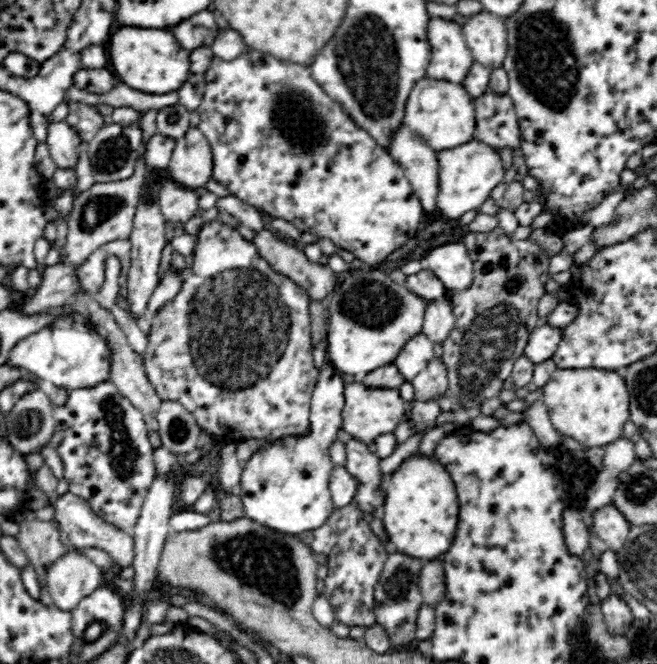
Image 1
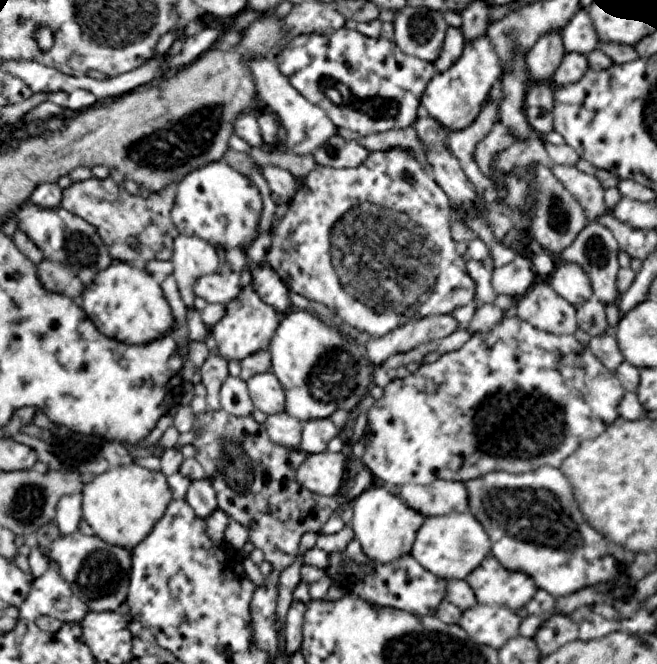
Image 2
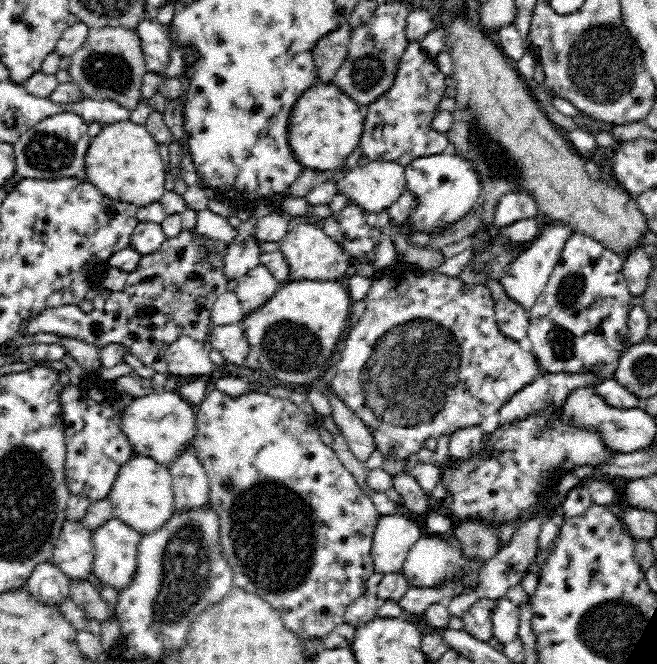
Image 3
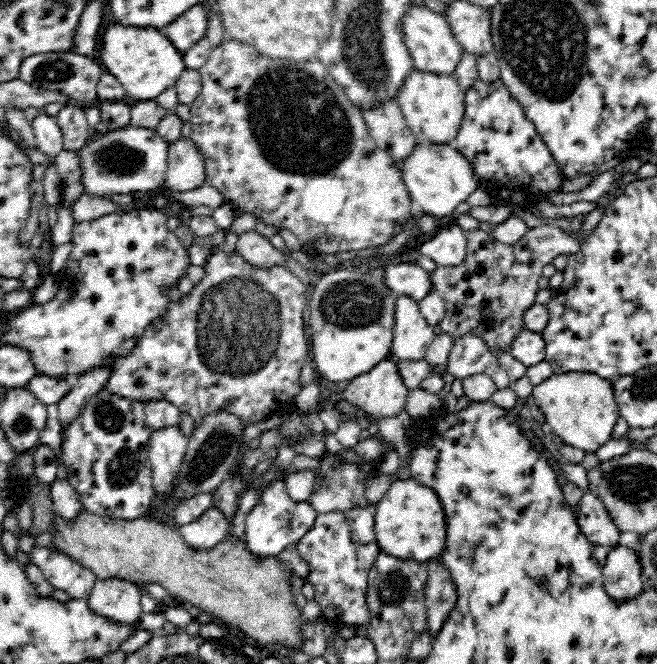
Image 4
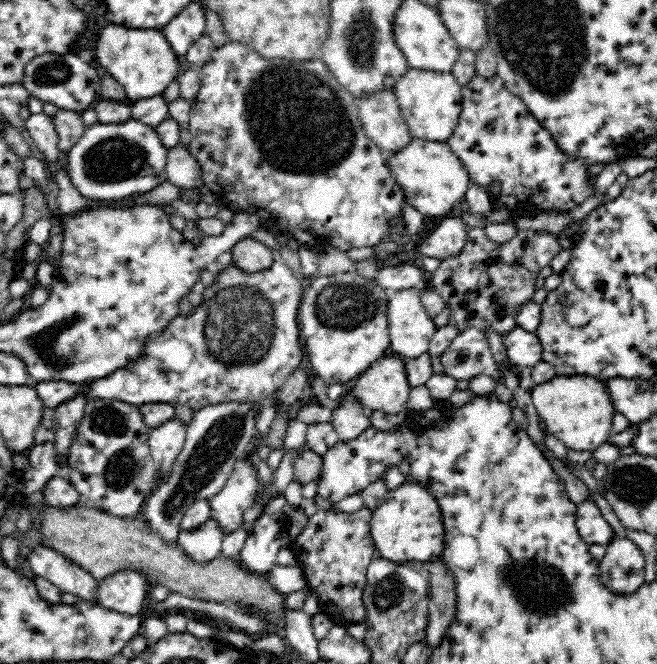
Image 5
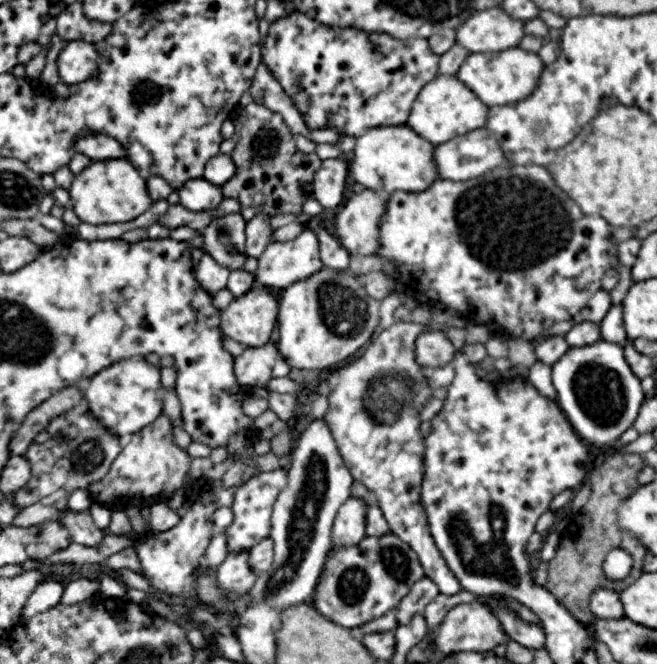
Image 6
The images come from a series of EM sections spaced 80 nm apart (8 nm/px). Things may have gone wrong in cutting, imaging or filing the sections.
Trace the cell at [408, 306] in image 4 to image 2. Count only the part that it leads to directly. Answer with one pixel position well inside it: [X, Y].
[266, 393]

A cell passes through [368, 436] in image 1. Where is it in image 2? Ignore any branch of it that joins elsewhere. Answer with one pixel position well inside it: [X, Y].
[248, 324]

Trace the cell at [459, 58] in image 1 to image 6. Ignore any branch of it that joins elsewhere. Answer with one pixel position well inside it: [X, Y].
[506, 77]

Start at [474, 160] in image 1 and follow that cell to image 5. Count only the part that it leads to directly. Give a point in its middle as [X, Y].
[434, 178]

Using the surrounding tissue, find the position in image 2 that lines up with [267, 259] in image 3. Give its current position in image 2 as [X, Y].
[245, 379]

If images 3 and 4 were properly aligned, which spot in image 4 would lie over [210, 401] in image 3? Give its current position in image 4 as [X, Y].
[410, 222]

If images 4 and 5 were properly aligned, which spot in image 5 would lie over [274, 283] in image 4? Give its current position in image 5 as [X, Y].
[274, 283]

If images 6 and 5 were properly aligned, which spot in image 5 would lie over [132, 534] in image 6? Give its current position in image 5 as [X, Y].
[295, 611]

